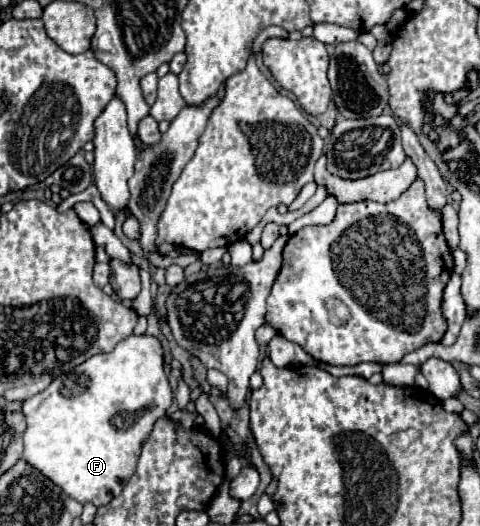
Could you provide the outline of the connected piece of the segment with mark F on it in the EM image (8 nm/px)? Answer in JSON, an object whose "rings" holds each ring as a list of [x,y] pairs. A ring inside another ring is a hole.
{"rings":[[[141,334],[121,340],[113,352],[95,354],[71,372],[57,376],[43,392],[23,402],[21,412],[27,420],[23,434],[23,458],[33,464],[41,474],[53,480],[67,496],[81,504],[103,506],[121,494],[123,484],[133,476],[141,446],[149,438],[153,424],[163,416],[173,400],[173,390],[163,370],[163,346],[159,338]],[[111,420],[119,420],[119,430]]]}

